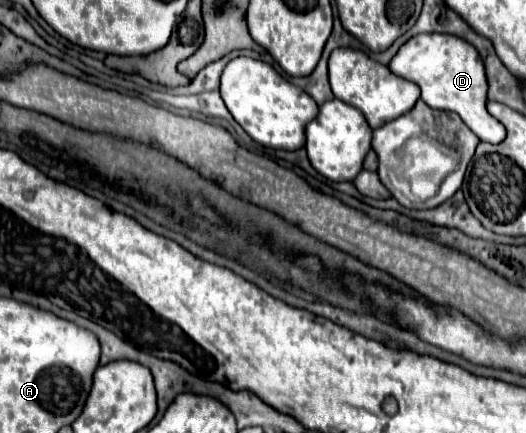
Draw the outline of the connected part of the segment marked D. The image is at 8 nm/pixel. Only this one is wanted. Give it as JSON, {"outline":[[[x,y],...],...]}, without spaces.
{"outline":[[[416,34],[400,46],[398,54],[390,62],[390,70],[418,84],[422,90],[422,100],[430,108],[456,112],[482,142],[500,144],[504,140],[506,132],[502,124],[486,110],[488,82],[484,60],[466,40],[452,34]]]}

